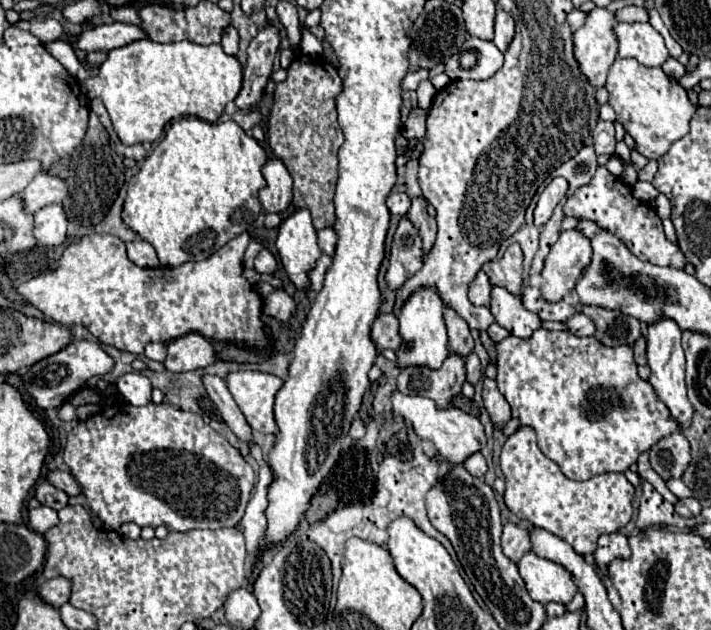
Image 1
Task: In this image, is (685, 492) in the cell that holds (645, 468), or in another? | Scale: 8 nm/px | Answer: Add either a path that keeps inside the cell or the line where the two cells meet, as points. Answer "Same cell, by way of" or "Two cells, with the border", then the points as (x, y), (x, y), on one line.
Two cells, with the border (665, 480), (668, 489), (675, 496), (680, 498), (680, 500)

